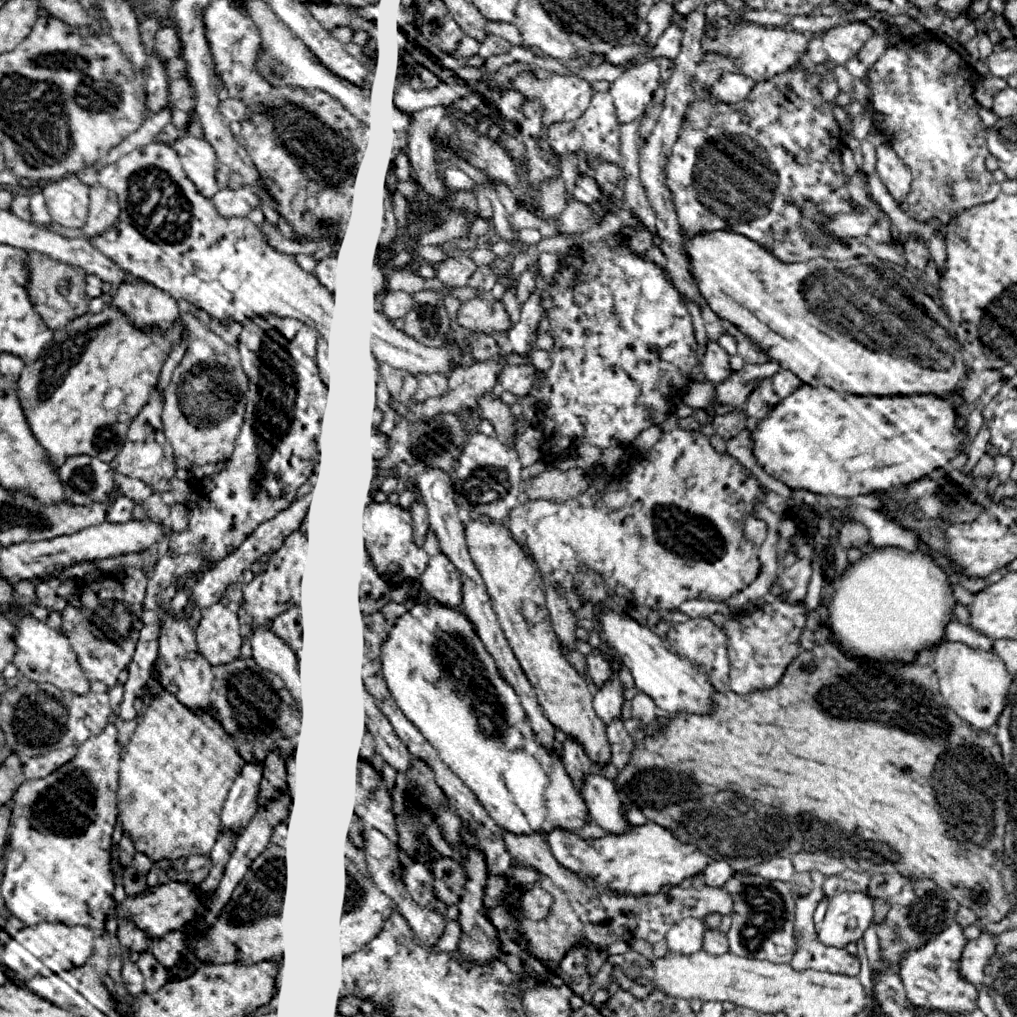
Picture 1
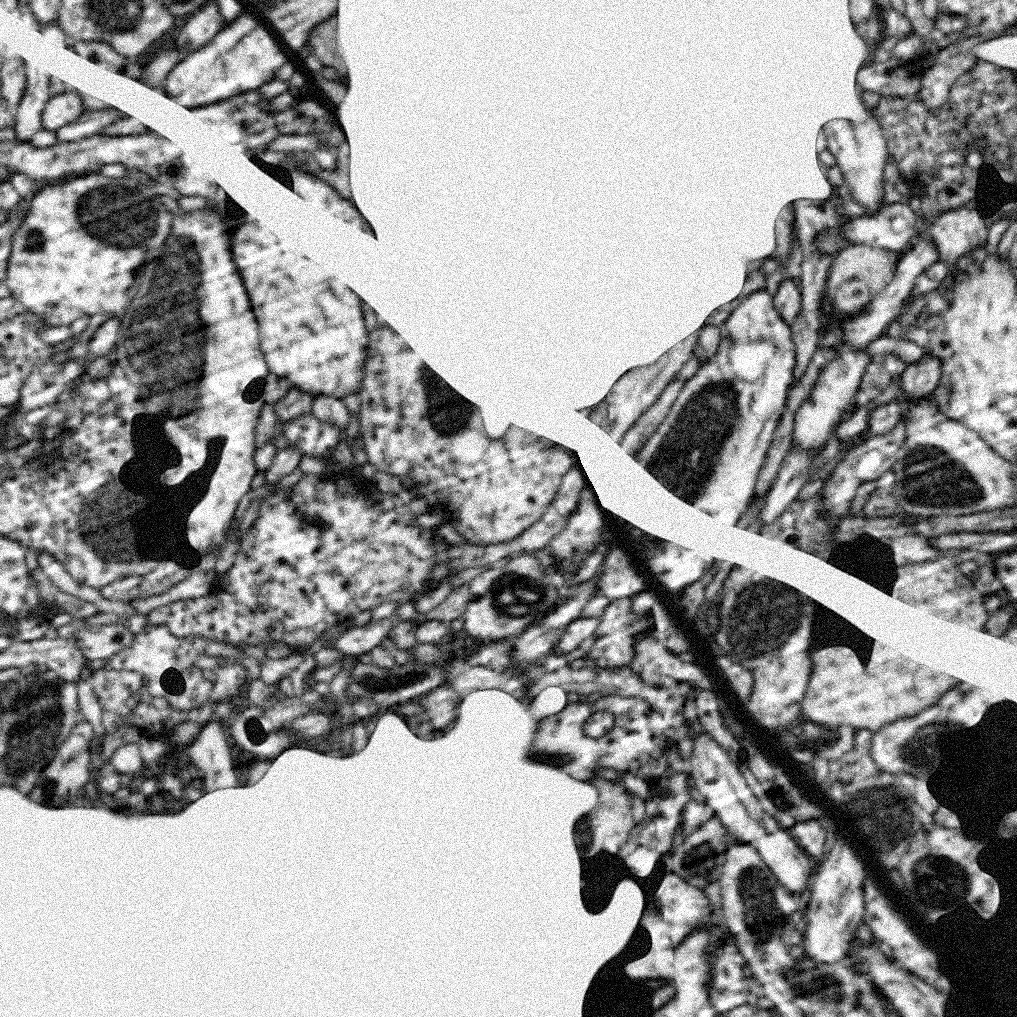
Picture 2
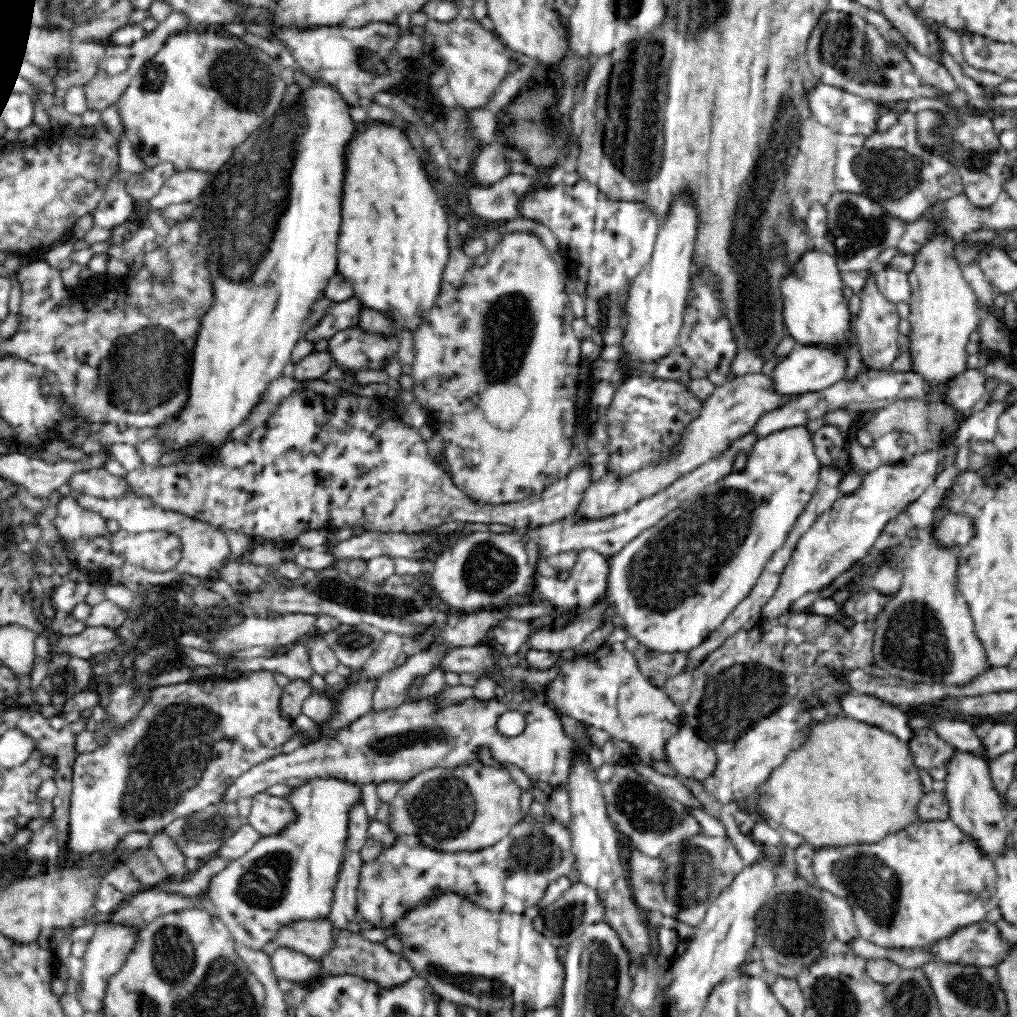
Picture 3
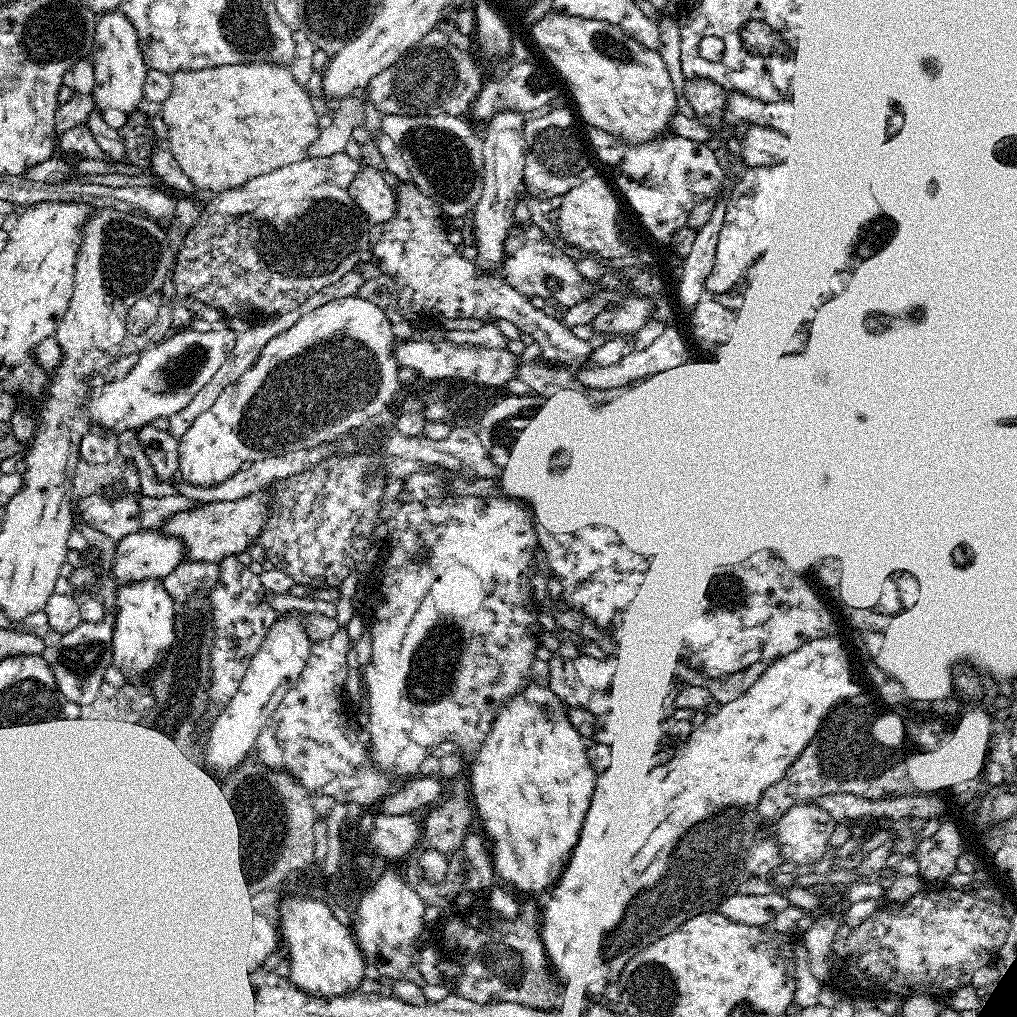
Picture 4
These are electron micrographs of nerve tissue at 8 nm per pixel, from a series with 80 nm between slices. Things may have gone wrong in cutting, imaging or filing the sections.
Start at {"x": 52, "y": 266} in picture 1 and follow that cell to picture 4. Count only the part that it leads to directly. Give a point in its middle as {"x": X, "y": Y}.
{"x": 708, "y": 98}

